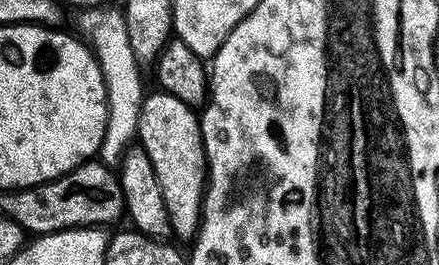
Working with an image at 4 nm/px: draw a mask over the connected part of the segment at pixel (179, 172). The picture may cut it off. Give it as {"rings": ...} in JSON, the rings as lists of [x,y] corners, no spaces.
{"rings":[[[164,91],[156,92],[144,100],[137,141],[149,155],[153,171],[157,171],[174,236],[191,243],[203,219],[203,195],[209,180],[201,117],[181,99]]]}

